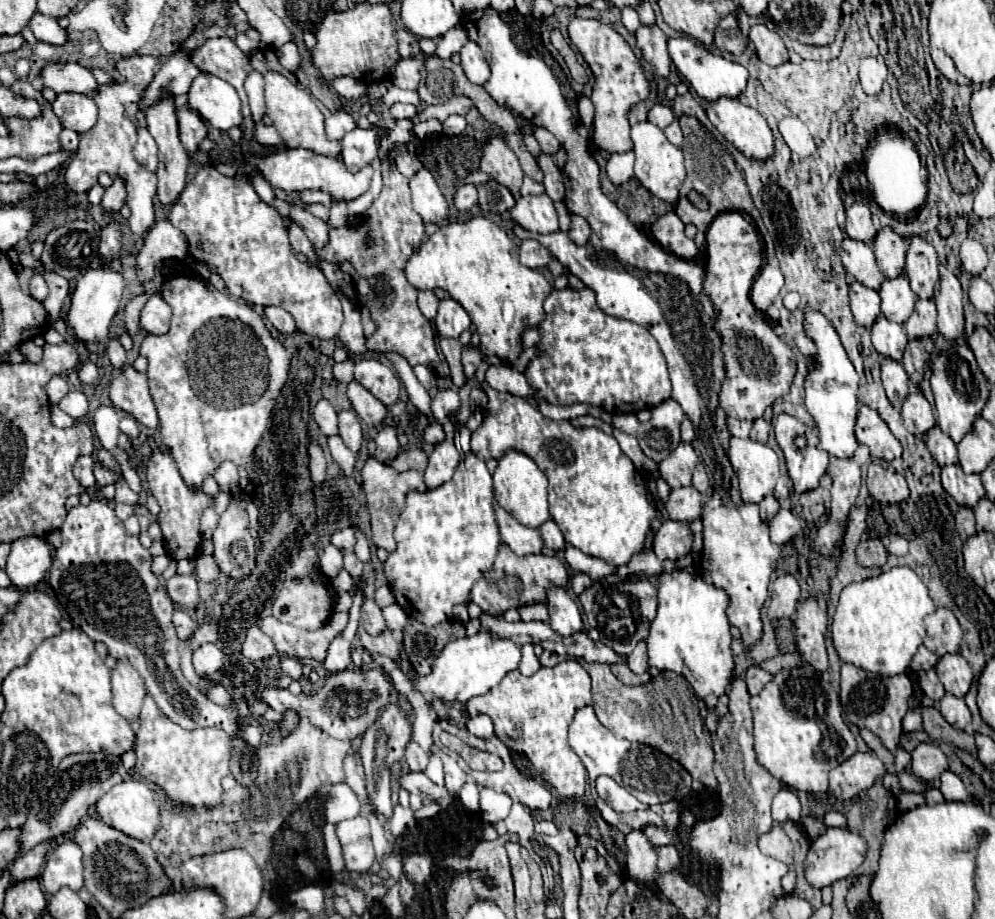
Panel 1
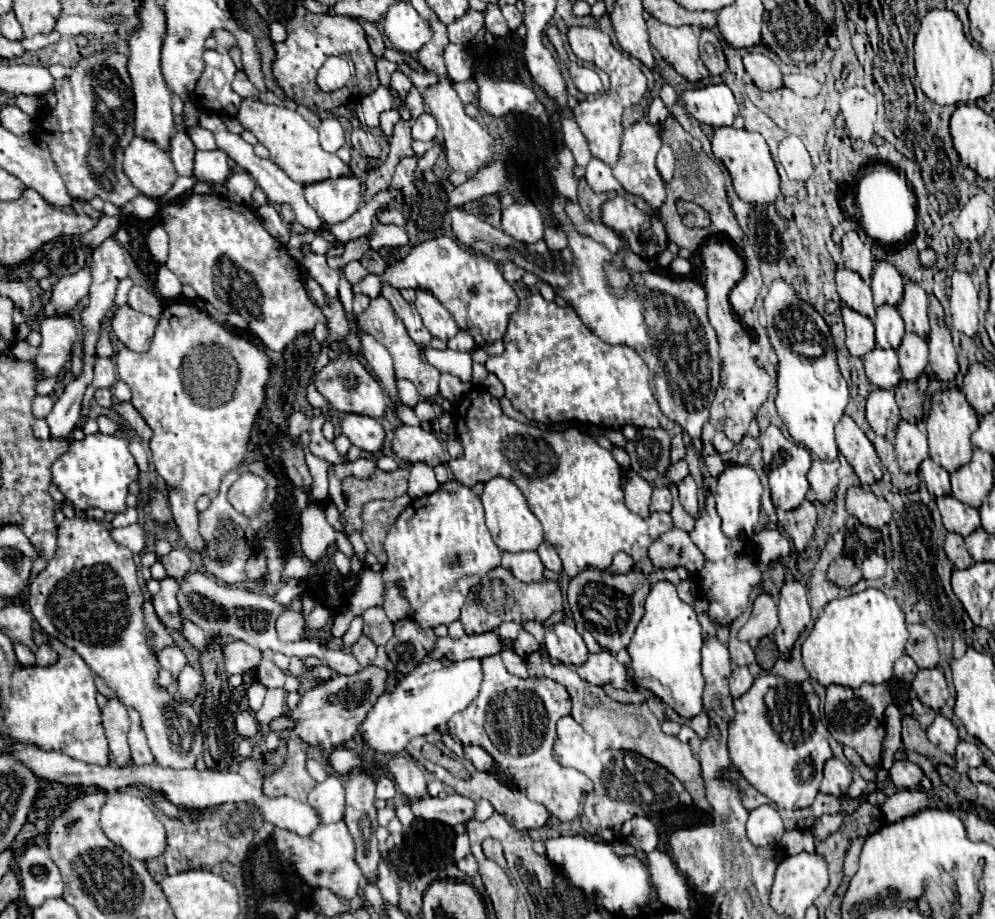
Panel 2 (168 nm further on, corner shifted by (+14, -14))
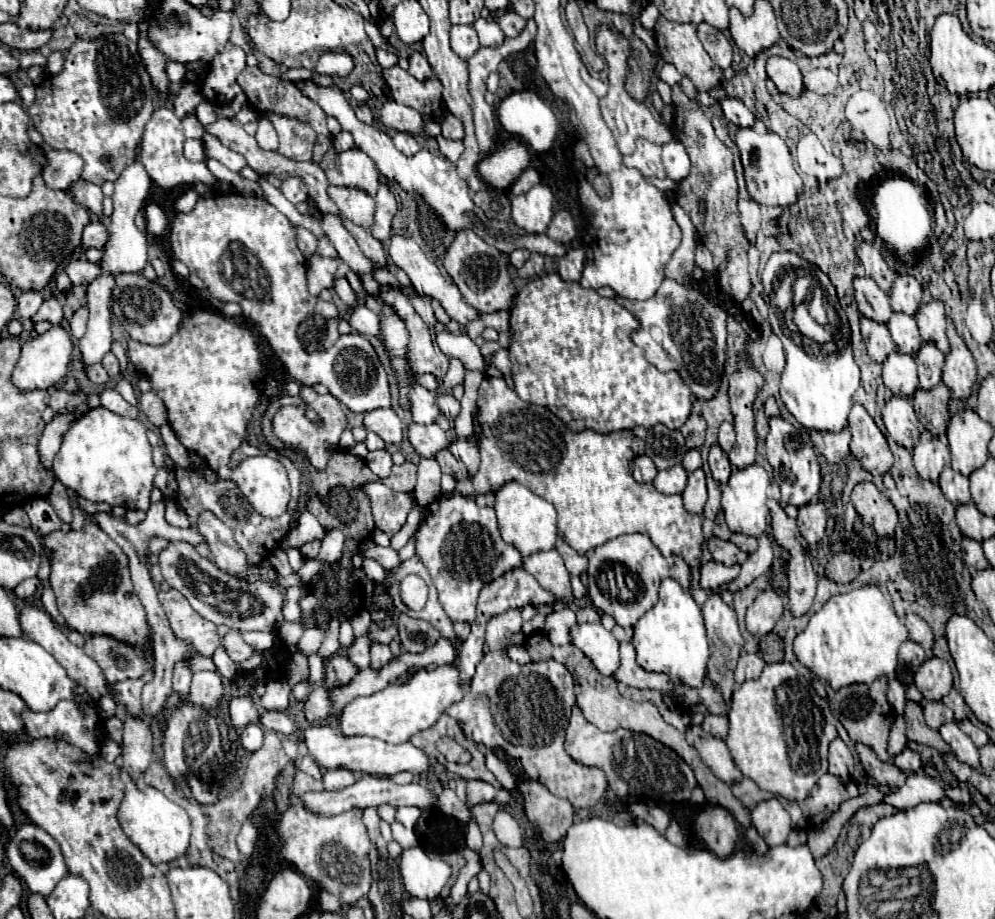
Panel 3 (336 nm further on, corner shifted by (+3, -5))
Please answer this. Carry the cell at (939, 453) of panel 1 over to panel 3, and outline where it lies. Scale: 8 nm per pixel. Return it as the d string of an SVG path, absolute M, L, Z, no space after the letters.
M945 467L939 475L939 487L947 499L951 499L953 505L959 503L969 503L971 493L969 493L969 483L965 475L959 475L951 467Z

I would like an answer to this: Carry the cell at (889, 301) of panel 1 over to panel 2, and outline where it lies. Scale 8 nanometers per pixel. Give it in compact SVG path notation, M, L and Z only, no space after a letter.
M880 306L876 320L876 342L880 348L892 348L896 350L900 346L900 340L904 338L904 322L900 320L900 314L894 306Z

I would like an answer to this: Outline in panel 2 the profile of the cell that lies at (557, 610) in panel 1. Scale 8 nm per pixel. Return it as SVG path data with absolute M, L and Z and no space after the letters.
M564 622L546 630L544 648L550 654L550 658L560 660L562 664L574 664L574 666L584 664L590 654L584 638L576 632L576 628Z

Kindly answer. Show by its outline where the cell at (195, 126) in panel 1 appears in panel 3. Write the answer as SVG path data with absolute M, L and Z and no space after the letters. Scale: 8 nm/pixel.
M185 139L185 159L189 159L189 161L203 161L205 159L203 145L199 139Z

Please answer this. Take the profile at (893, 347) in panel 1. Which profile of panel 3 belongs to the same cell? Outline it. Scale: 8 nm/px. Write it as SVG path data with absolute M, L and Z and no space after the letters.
M895 351L881 363L881 367L883 367L883 383L895 395L909 397L911 391L915 391L919 387L917 367L915 367L915 359L911 355Z

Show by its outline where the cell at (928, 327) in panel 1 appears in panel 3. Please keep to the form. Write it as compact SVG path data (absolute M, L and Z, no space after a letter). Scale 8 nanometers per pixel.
M923 343L921 349L915 355L915 363L919 369L919 381L923 389L935 387L935 383L941 381L941 369L943 369L945 355L935 347L935 343Z

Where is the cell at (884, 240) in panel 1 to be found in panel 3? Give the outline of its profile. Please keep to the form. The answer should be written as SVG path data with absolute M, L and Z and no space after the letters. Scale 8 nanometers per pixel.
M899 275L891 287L889 297L893 311L903 311L907 315L913 315L919 309L919 303L923 303L923 287L915 277Z

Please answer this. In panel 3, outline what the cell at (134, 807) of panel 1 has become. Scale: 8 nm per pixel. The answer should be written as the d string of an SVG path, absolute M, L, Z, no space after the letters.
M125 775L125 797L121 801L119 813L117 813L119 825L123 833L151 859L155 865L169 863L183 855L189 847L189 835L191 835L191 825L185 809L169 801L161 791L155 787L145 785L143 789L133 783L129 775Z

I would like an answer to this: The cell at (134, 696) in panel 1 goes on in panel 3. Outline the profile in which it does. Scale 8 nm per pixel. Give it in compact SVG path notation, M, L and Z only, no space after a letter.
M129 715L123 723L123 769L135 781L151 763L153 737L143 717Z

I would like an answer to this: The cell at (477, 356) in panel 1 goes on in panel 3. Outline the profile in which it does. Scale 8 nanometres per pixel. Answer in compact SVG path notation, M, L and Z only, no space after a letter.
M451 359L449 371L447 371L447 375L443 377L443 385L445 385L447 389L453 389L455 385L461 385L461 383L463 383L463 375L465 375L465 367L461 365L461 361Z

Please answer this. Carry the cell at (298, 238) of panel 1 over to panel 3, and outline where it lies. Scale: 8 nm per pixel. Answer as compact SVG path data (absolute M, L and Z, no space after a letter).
M459 231L443 257L443 267L459 287L463 301L481 313L509 311L513 307L517 289L509 275L507 263L509 263L507 255L483 243L483 239L479 239L473 231Z

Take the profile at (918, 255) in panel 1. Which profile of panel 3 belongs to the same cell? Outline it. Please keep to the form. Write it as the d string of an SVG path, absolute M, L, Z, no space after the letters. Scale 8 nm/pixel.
M931 299L923 303L915 313L915 321L919 325L923 341L935 343L943 353L949 351L949 343L945 335L945 309L941 301Z

